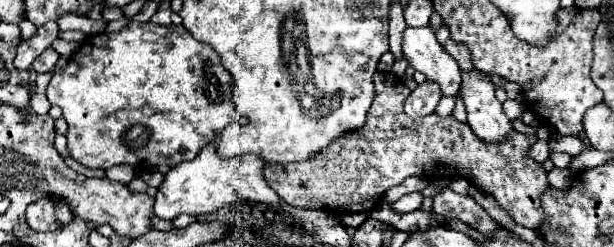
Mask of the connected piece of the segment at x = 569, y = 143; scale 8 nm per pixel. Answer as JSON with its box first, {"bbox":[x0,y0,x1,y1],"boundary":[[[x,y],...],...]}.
{"bbox":[549,135,583,155],"boundary":[[[553,135],[549,139],[550,149],[558,149],[558,152],[569,153],[569,155],[579,155],[583,151],[583,141],[579,137],[561,137]]]}

